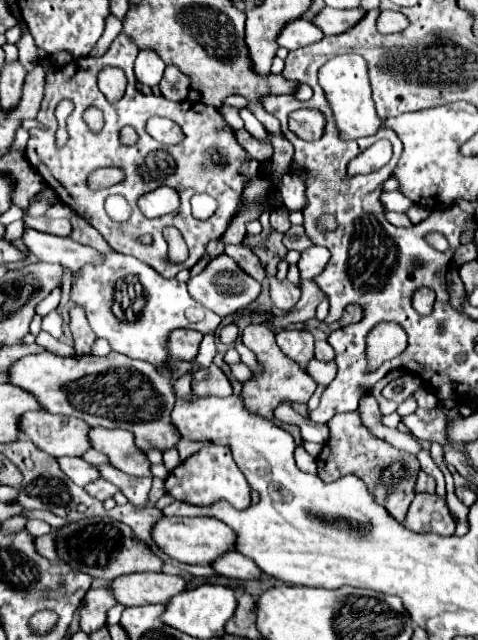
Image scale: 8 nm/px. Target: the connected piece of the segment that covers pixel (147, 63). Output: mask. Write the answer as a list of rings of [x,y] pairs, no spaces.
[[[144,49],[138,53],[136,57],[134,71],[136,71],[136,77],[138,77],[139,83],[144,83],[148,87],[152,85],[158,85],[160,79],[162,79],[162,73],[164,73],[164,61],[156,55],[156,51],[152,49]]]

